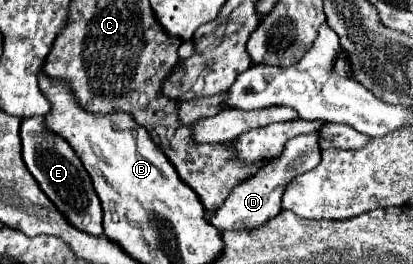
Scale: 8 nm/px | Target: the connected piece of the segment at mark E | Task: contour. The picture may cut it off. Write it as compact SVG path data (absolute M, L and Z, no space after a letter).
M30 117L30 119L22 119L20 125L22 157L28 171L38 181L40 189L48 195L48 199L64 213L64 217L76 229L86 231L90 235L102 235L102 207L86 169L82 167L74 149L62 137L46 131L42 123L44 123L42 117Z

